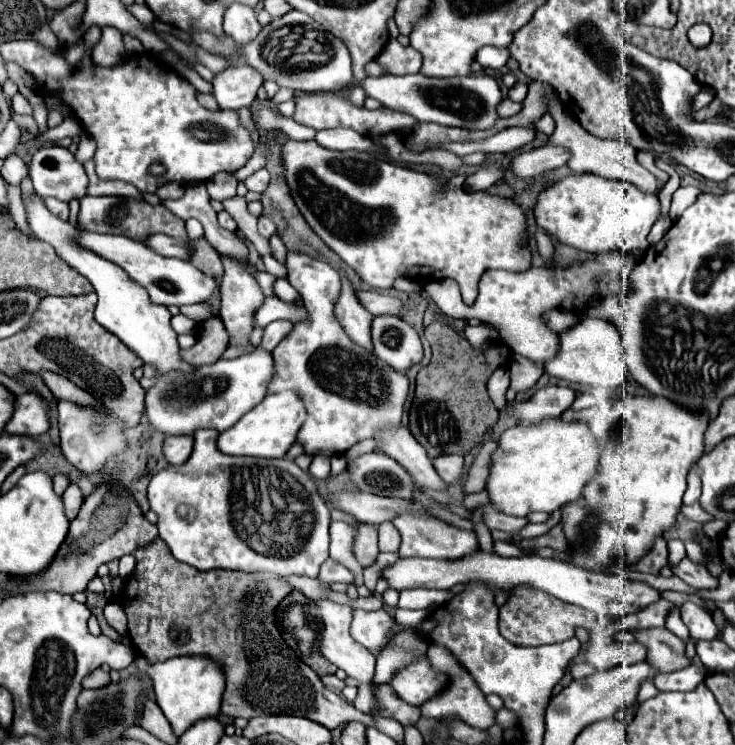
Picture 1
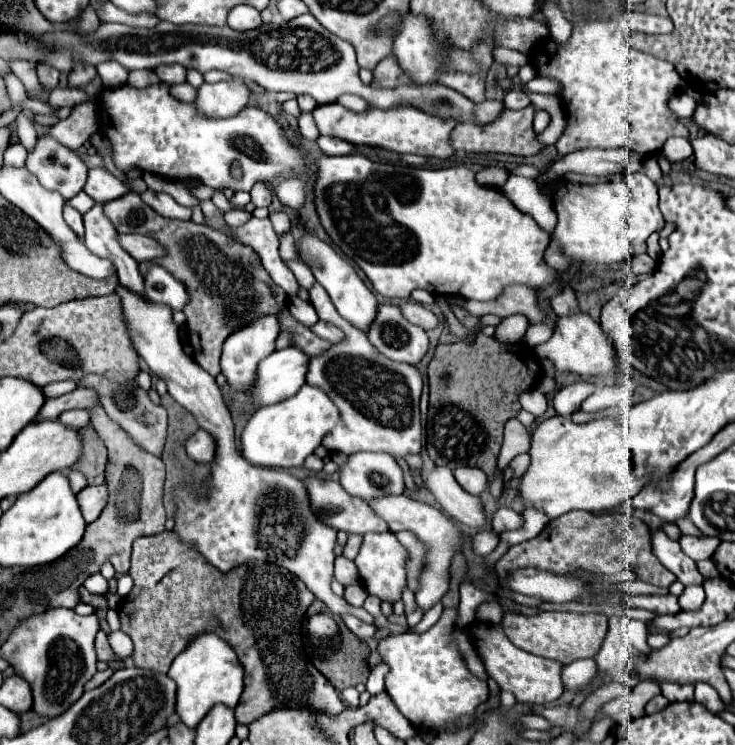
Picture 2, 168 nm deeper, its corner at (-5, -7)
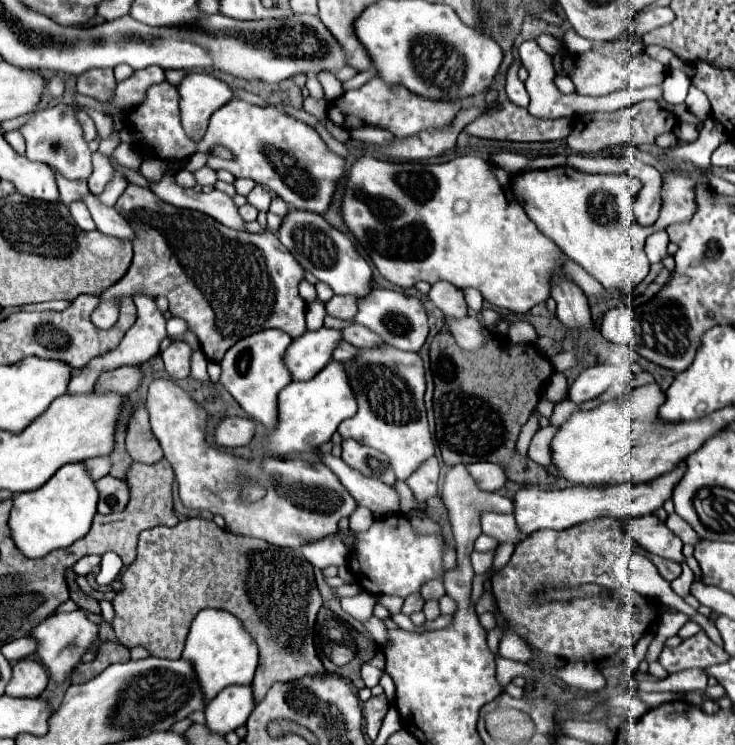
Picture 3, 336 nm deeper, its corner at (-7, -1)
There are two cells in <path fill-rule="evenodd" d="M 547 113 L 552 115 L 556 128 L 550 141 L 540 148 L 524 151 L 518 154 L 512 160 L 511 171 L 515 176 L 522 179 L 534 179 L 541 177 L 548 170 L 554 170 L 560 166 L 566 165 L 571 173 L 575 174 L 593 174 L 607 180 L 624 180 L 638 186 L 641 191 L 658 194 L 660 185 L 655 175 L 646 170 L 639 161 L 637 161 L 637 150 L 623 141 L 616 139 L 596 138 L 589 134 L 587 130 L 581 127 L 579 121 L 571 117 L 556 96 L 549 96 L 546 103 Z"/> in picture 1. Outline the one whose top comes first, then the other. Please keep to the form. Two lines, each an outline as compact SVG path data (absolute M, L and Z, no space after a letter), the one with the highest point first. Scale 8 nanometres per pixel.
M549 96L546 103L547 113L552 115L556 128L548 142L550 145L562 146L569 150L570 159L567 161L567 167L571 173L575 174L593 174L607 180L624 180L638 186L641 191L658 194L660 185L655 175L646 170L639 161L637 161L637 150L632 146L625 144L623 141L616 139L596 138L593 134L589 134L587 130L581 127L579 121L571 117L556 96Z
M547 143L540 148L518 154L512 160L511 171L519 178L534 179L548 173L548 170L567 165L569 159L569 150Z

